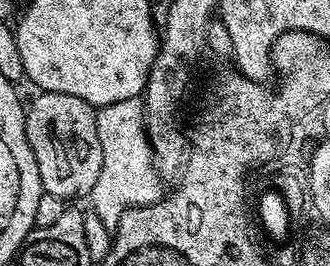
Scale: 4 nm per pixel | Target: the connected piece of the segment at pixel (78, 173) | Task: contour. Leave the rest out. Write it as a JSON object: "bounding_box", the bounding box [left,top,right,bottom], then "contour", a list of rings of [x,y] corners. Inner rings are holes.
{"bounding_box":[25,91,103,202],"contour":[[[38,91],[36,95],[27,104],[25,129],[39,166],[42,189],[66,202],[72,201],[72,196],[88,197],[103,166],[103,153],[96,134],[97,113],[93,105],[71,94]]]}

